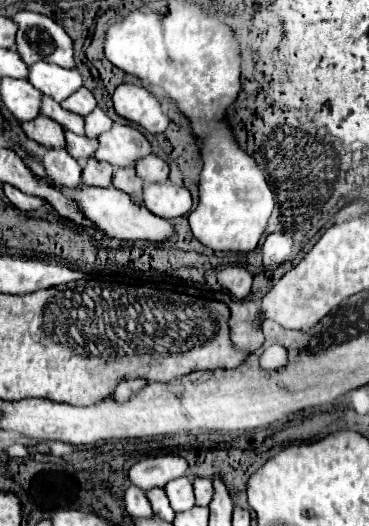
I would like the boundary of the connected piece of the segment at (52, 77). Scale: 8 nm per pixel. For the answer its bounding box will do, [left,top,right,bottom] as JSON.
[28,62,82,102]

